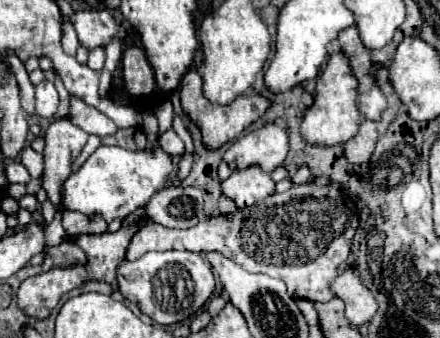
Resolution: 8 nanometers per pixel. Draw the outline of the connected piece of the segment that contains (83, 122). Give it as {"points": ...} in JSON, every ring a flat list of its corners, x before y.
{"points":[[70,96,70,112,66,114,66,118,78,128,82,128,84,132,96,134,96,136,108,136,118,130,116,124,106,114,102,114,94,106,88,106,76,96]]}

